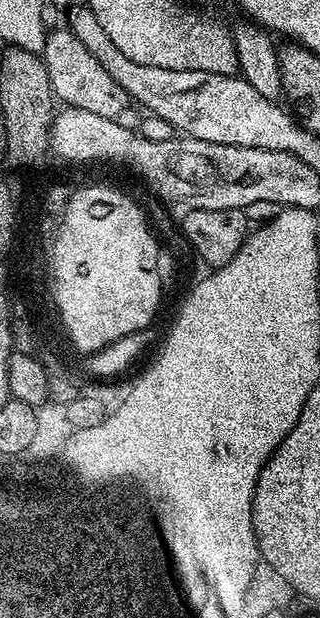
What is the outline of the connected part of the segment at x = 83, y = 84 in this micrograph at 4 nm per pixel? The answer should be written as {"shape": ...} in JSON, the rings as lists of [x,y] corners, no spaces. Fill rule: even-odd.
{"shape":[[[61,27],[48,34],[45,38],[45,52],[43,60],[53,88],[53,96],[62,106],[70,109],[82,109],[83,111],[95,111],[95,115],[120,118],[125,104],[130,104],[130,97],[99,67],[99,59],[79,43],[79,39],[67,27]]]}

